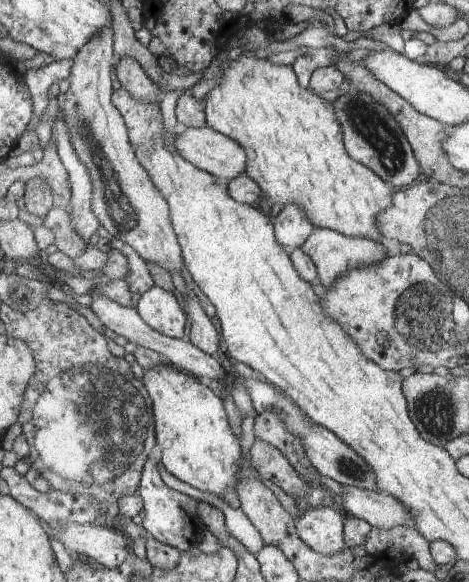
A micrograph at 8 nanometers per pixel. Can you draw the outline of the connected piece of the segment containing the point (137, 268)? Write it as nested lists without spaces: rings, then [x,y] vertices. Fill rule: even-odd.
[[[110,238],[104,243],[107,247],[117,249],[127,258],[128,275],[126,281],[129,283],[133,293],[144,295],[152,286],[155,286],[153,275],[150,273],[148,262],[142,259],[142,256],[126,242],[118,238]]]

